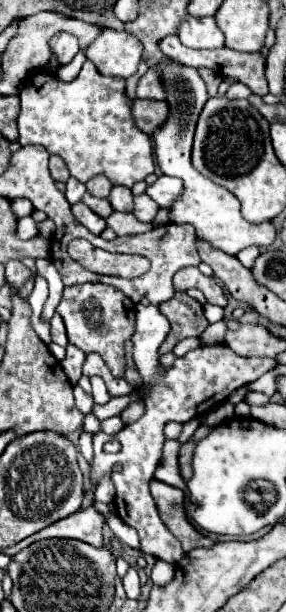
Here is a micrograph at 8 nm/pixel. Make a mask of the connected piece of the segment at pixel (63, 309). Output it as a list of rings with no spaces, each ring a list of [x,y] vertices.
[[[103,283],[65,287],[57,313],[65,321],[69,343],[79,347],[83,353],[101,355],[113,375],[125,375],[125,341],[129,341],[135,331],[135,303],[123,291]]]

